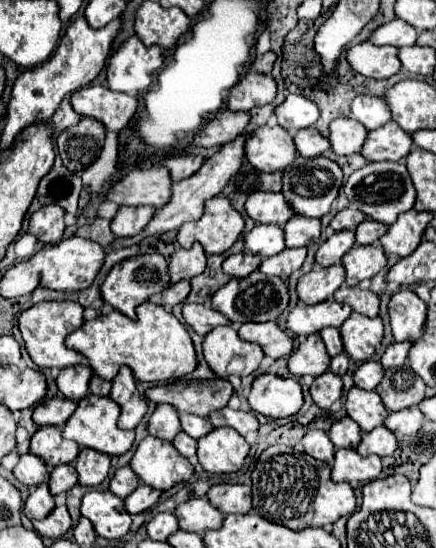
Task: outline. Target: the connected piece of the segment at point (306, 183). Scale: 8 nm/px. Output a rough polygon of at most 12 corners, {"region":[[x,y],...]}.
{"region":[[296,157],[282,195],[294,213],[320,219],[338,197],[342,169]]}

